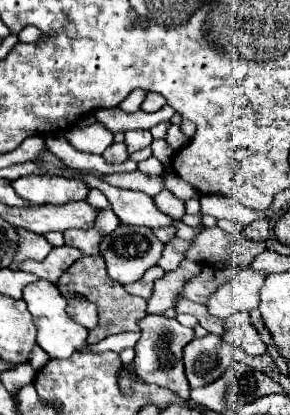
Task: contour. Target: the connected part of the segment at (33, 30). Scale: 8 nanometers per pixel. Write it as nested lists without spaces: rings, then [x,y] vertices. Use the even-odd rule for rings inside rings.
[[[26,26],[18,35],[20,42],[30,43],[41,38],[41,31],[35,26]]]

